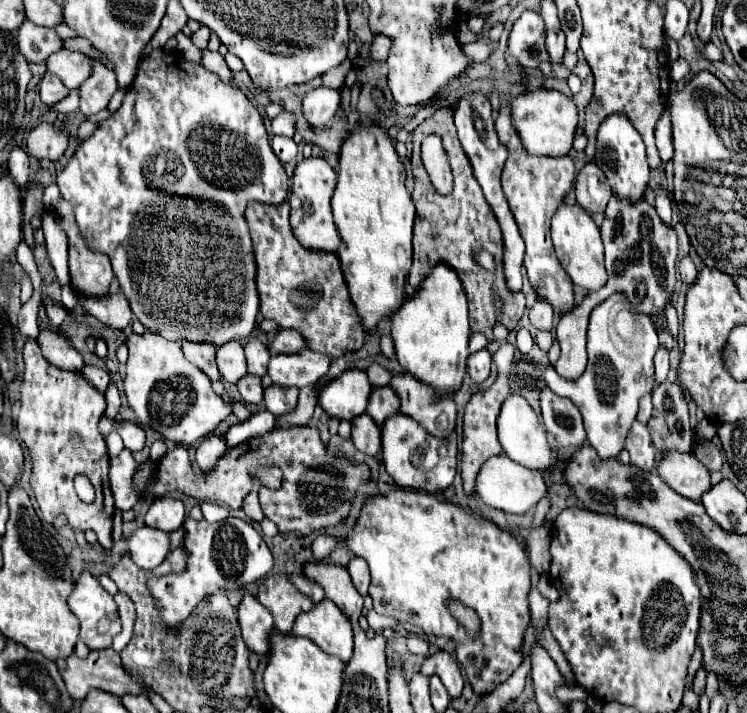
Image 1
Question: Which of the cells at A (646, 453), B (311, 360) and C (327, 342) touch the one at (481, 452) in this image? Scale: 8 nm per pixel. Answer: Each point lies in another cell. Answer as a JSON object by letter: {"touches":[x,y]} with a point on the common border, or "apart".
{"A":"apart","B":"apart","C":"apart"}

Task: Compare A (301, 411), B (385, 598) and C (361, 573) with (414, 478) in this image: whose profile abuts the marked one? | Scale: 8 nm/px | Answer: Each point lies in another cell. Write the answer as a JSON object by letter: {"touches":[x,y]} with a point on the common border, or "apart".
{"A":"apart","B":{"touches":[422,491]},"C":"apart"}

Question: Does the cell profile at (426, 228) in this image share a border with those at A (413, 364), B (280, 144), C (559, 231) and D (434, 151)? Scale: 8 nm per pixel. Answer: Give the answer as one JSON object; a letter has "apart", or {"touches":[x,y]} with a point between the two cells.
{"A":{"touches":[459,281]},"B":"apart","C":"apart","D":{"touches":[448,160]}}

